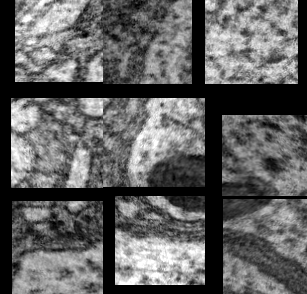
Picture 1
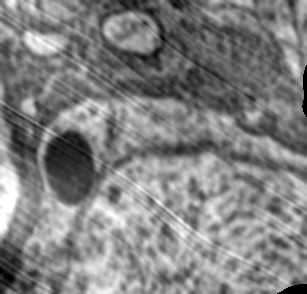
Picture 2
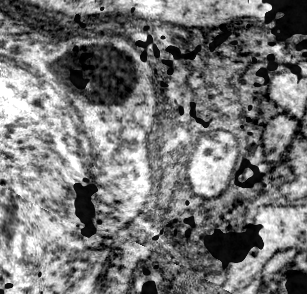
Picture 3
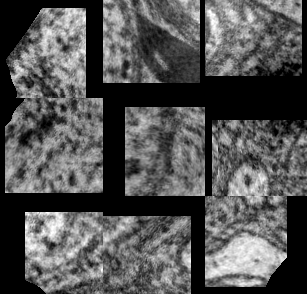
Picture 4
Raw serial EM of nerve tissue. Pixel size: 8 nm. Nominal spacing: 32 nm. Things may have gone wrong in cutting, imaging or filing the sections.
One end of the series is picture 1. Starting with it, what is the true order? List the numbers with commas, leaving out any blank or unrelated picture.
1, 2, 3, 4

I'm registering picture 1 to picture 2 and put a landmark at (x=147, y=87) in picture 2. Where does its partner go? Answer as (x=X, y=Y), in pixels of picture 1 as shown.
(x=137, y=75)

